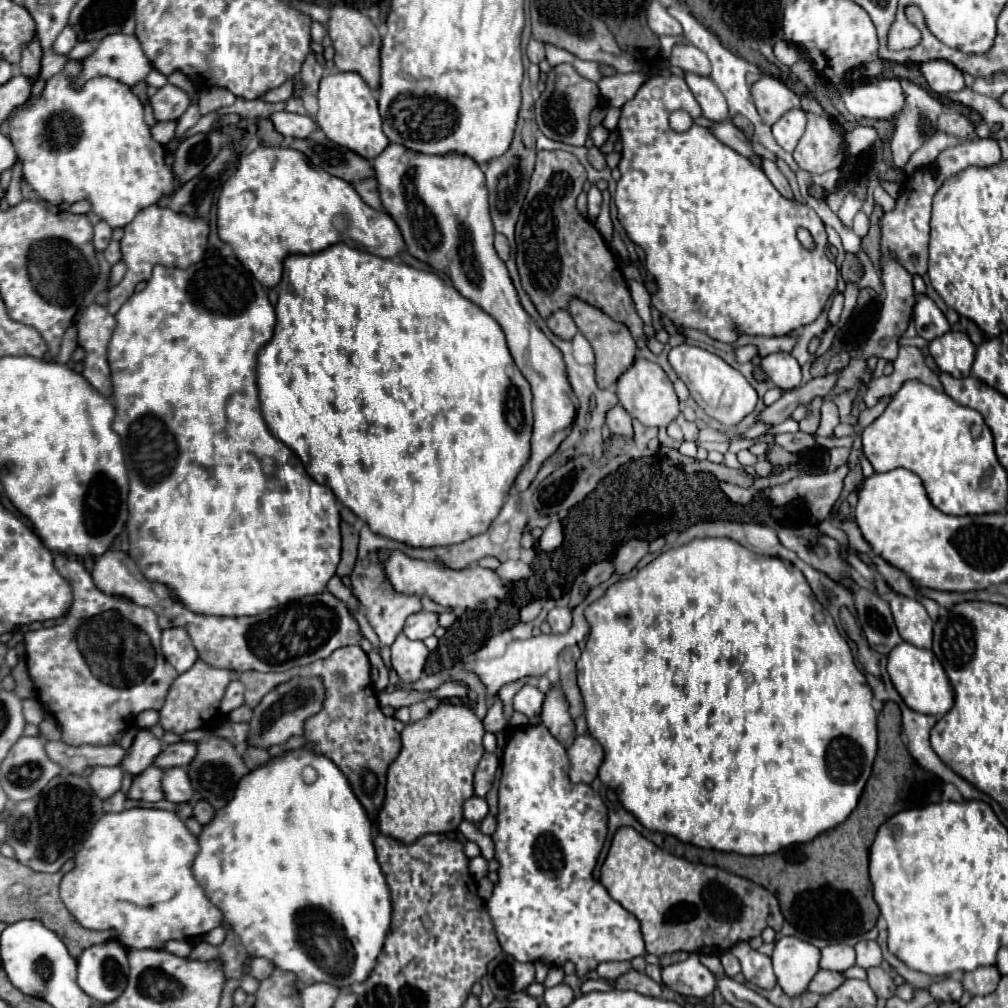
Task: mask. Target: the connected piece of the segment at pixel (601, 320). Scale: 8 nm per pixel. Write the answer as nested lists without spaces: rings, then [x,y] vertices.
[[[574,298],[570,302],[568,310],[570,310],[570,314],[572,314],[578,330],[588,338],[588,342],[594,348],[594,354],[596,354],[594,368],[596,368],[596,382],[598,382],[598,386],[600,388],[608,388],[608,386],[616,384],[618,378],[632,366],[632,362],[636,358],[636,350],[638,348],[636,348],[636,340],[632,338],[630,330],[624,324],[614,322],[610,316],[606,316],[598,308],[594,308],[594,306],[578,300],[578,298]]]

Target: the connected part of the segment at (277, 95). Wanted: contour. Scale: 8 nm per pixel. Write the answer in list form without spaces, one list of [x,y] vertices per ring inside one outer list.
[[[292,80],[284,82],[282,86],[278,86],[276,90],[268,90],[260,96],[260,100],[264,102],[286,102],[292,96]]]

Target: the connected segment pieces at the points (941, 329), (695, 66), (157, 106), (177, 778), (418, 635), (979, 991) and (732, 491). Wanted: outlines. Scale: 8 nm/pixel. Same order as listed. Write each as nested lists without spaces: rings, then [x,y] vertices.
[[[918,296],[916,308],[914,308],[914,324],[916,324],[918,336],[922,336],[928,342],[946,334],[946,330],[950,330],[946,316],[928,296]]]
[[[686,44],[674,46],[670,64],[682,68],[684,72],[692,72],[698,76],[710,76],[710,60],[696,46],[686,46]]]
[[[164,84],[162,88],[158,88],[158,92],[150,98],[154,116],[158,122],[162,120],[178,120],[186,108],[190,106],[190,96],[180,90],[178,86],[172,84]]]
[[[182,768],[166,770],[164,778],[162,778],[162,788],[164,788],[166,800],[170,800],[174,804],[188,802],[194,794],[194,788],[190,786],[190,778],[188,778],[186,770],[182,770]]]
[[[418,612],[418,614],[412,614],[406,620],[404,634],[410,640],[424,640],[424,638],[432,636],[436,628],[438,628],[438,614],[434,614],[434,612]]]
[[[980,966],[974,972],[966,972],[962,976],[962,986],[972,996],[984,996],[992,994],[1000,982],[1000,974],[996,966]]]
[[[720,482],[720,490],[722,490],[732,502],[736,502],[736,504],[748,504],[748,502],[752,500],[752,496],[754,496],[752,490],[740,488],[740,486],[728,484],[728,482]]]

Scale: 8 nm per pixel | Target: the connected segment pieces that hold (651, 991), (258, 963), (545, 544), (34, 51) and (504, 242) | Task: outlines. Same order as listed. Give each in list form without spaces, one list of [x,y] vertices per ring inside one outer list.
[[[630,970],[628,974],[620,976],[620,978],[616,980],[616,988],[634,990],[634,992],[638,992],[638,994],[652,996],[652,998],[662,998],[662,986],[660,986],[658,982],[654,982],[648,974],[636,972],[636,970]]]
[[[252,958],[252,962],[250,962],[250,976],[256,980],[268,978],[272,974],[272,970],[274,970],[274,964],[268,962],[266,958]]]
[[[554,522],[554,524],[546,526],[542,538],[538,540],[538,546],[540,546],[540,550],[544,550],[544,552],[552,552],[552,550],[556,550],[560,544],[562,544],[562,526],[560,526],[560,522]]]
[[[34,36],[22,50],[22,60],[18,64],[18,72],[22,72],[24,76],[36,76],[40,70],[40,60],[42,60],[42,46],[38,42],[38,36]]]
[[[496,234],[496,240],[494,240],[494,248],[498,252],[498,256],[506,262],[510,258],[510,242],[504,234]]]

